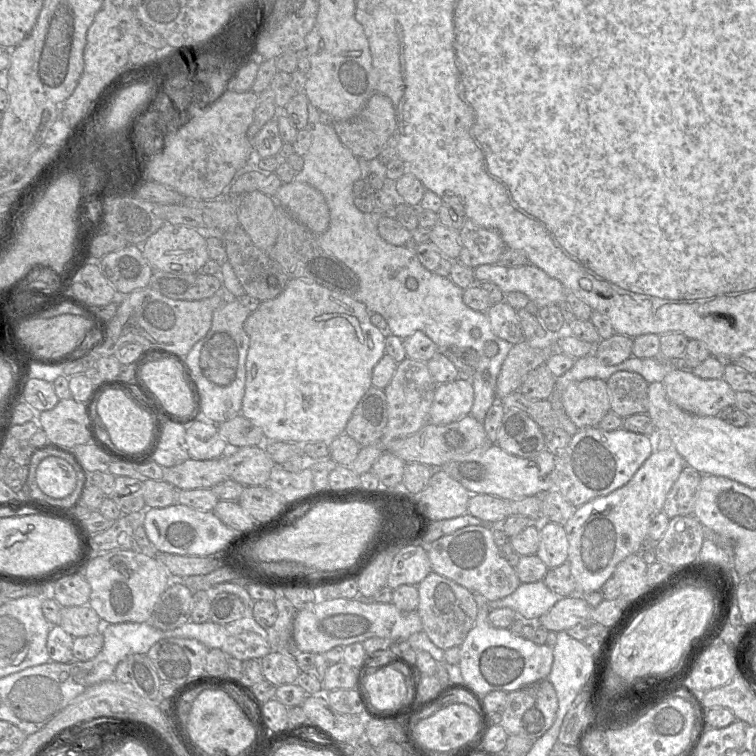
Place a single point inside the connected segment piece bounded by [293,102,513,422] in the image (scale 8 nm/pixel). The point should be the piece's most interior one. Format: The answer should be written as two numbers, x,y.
392,281

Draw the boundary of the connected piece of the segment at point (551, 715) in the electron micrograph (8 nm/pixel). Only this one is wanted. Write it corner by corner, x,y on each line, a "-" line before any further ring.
543,679
507,693
500,726
508,736
517,735
536,741
552,727
557,710
556,691
548,679

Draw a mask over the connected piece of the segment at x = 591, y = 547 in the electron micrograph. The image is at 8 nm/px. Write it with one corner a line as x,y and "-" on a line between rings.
674,448
654,450
624,486
575,509
564,529
569,543
567,562
577,583
577,594
599,591
622,560
638,553
652,519
662,511
667,494
685,466

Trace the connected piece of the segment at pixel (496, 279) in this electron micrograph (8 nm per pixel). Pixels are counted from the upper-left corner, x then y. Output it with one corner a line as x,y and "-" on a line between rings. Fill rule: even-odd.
500,263
484,264
475,268
474,272
476,284
495,283
505,295
524,293
539,309
565,300
566,289
562,283
533,264
516,267

